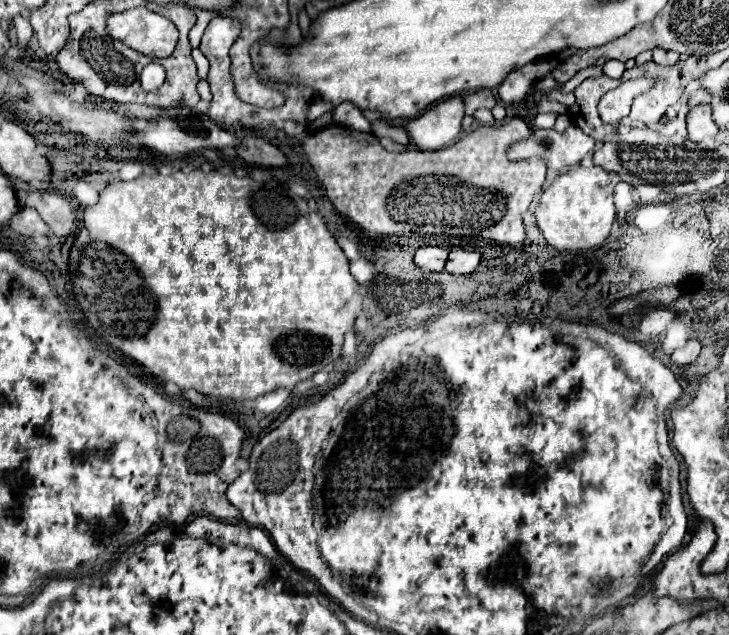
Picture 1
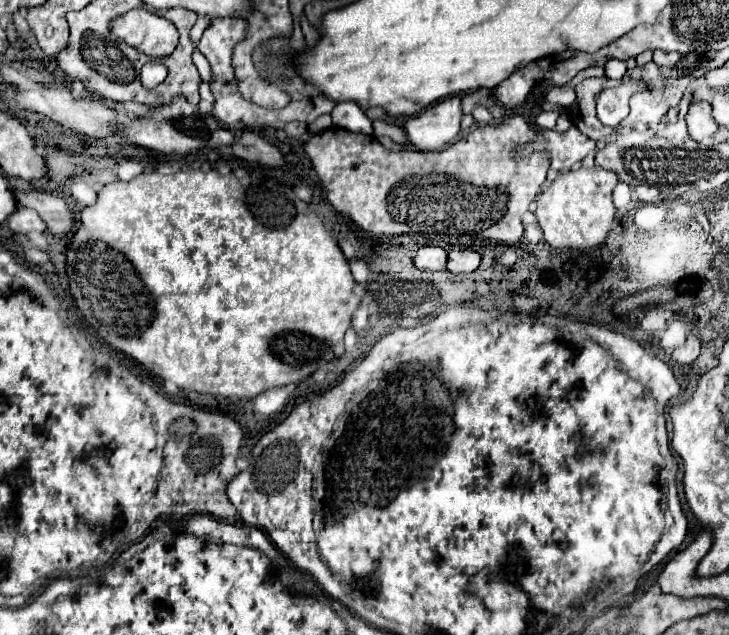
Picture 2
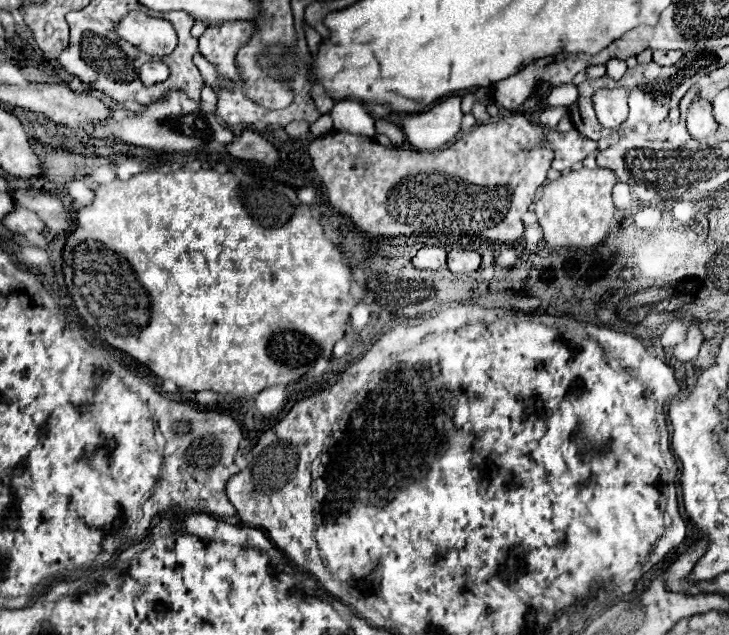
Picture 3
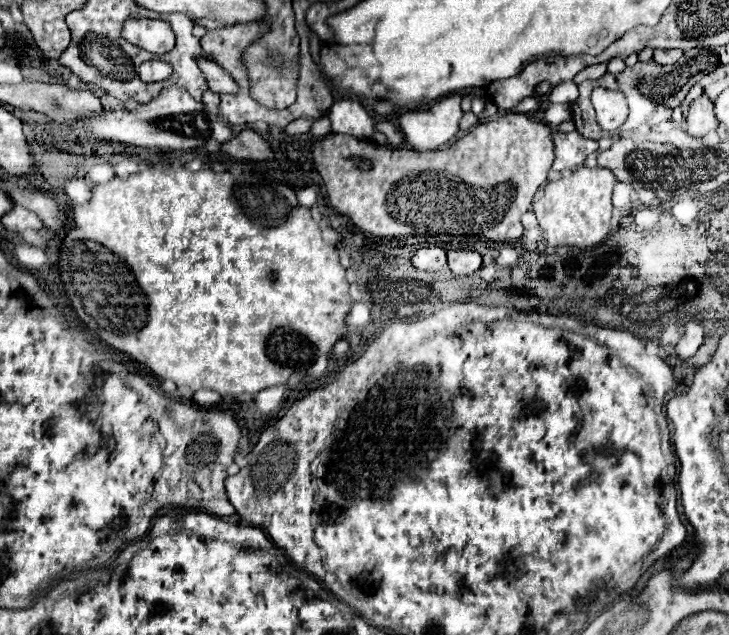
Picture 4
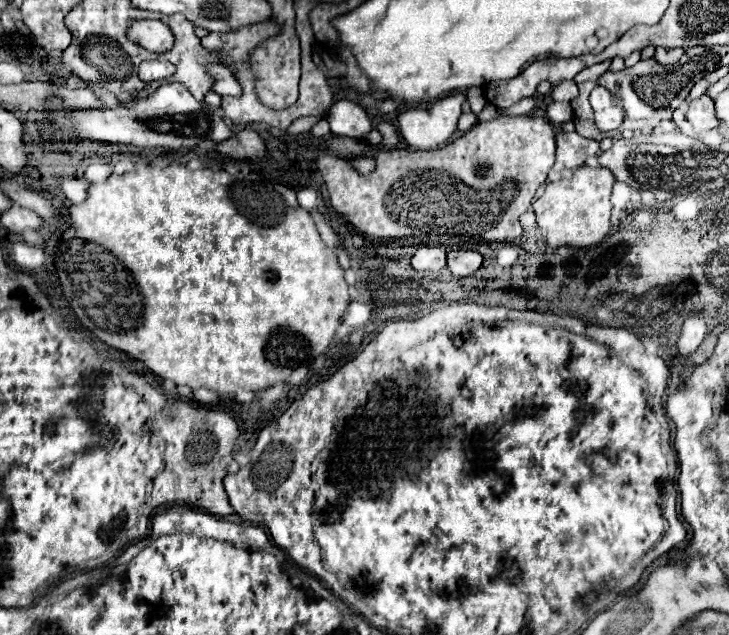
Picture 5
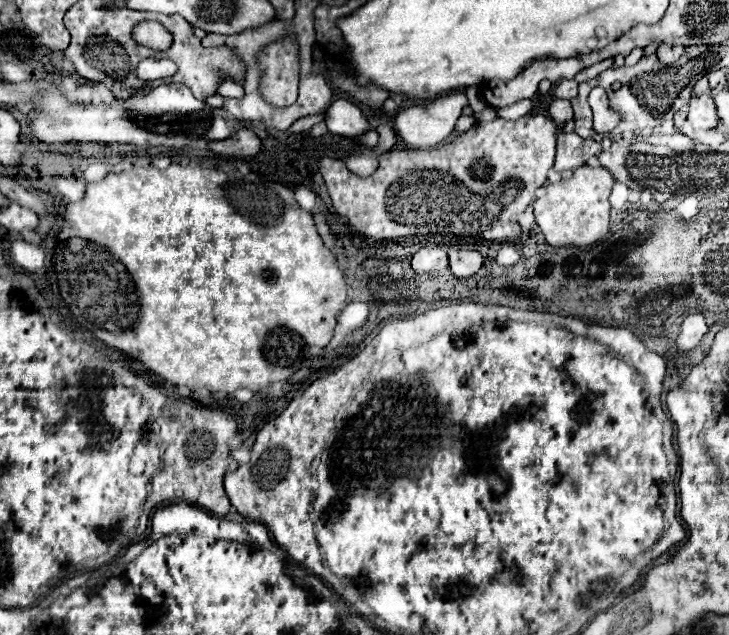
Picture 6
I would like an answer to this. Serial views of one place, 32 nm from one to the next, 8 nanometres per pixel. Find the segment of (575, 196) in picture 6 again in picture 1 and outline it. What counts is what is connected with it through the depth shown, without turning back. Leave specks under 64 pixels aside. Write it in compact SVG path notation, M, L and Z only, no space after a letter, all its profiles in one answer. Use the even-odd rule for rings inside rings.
M598 166L574 168L558 176L542 194L534 210L536 224L546 242L558 250L586 250L606 242L614 222L614 186L620 182L616 172L606 172Z

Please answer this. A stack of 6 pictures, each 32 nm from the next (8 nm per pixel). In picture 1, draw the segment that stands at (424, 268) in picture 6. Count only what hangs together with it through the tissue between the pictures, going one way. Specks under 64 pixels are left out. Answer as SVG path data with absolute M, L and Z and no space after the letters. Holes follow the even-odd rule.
M426 246L426 248L418 248L414 254L414 262L416 266L428 270L428 272L442 272L444 264L448 258L448 250L438 248L438 246Z

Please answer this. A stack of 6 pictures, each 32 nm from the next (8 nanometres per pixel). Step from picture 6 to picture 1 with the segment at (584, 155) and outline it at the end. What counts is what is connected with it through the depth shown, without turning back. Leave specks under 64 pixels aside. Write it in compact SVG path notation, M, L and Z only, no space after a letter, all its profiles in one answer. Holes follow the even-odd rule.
M570 124L564 132L534 130L530 138L510 144L508 158L526 160L526 158L538 156L546 162L548 168L566 170L568 166L578 164L582 156L588 154L592 148L594 148L594 140L582 134L578 126Z

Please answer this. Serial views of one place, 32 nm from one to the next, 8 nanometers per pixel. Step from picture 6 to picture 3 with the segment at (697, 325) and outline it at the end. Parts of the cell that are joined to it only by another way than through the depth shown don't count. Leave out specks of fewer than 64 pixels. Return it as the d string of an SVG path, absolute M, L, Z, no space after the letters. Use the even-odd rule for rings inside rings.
M690 326L686 340L674 348L674 358L680 360L680 362L694 360L698 356L698 352L700 352L700 344L702 344L700 330L696 326Z

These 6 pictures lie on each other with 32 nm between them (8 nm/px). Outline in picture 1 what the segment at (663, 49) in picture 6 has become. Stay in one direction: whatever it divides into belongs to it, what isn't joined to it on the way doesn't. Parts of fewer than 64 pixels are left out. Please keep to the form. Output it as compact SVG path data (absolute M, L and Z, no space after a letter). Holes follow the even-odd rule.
M654 50L654 62L660 66L672 66L678 62L678 54L676 52L668 52L668 50Z

